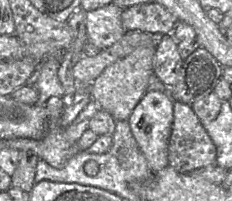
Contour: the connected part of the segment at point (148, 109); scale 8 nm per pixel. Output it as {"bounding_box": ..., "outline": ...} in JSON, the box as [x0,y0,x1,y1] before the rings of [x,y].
{"bounding_box":[127,90,173,174],"outline":[[[146,90],[127,119],[131,133],[153,174],[168,166],[168,140],[173,101],[159,91]]]}

